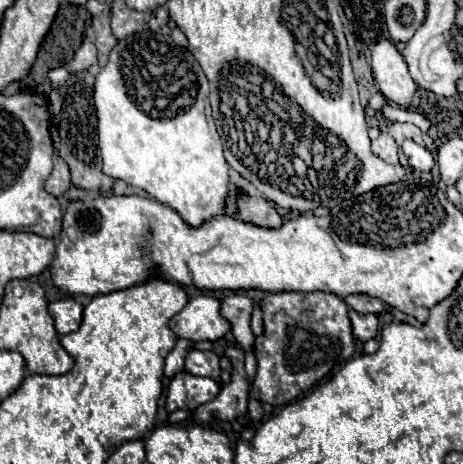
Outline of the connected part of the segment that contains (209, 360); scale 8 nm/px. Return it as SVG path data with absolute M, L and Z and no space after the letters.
M188 351L186 355L186 371L192 375L206 375L206 377L218 377L218 357L212 351Z

